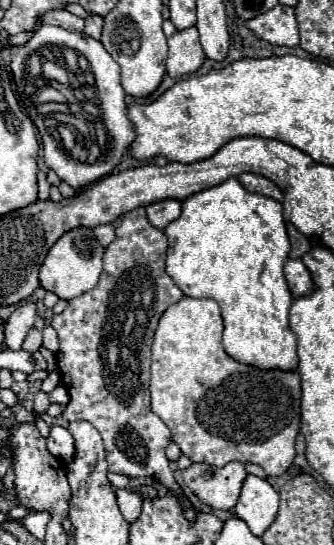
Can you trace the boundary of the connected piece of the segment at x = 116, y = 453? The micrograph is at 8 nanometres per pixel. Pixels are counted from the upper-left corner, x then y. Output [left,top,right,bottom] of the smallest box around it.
[52,206,196,522]

